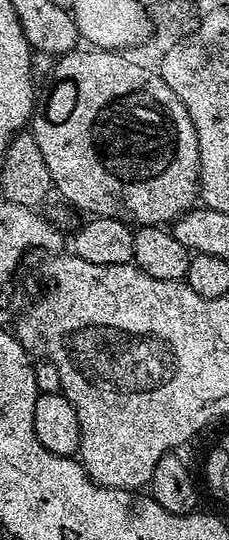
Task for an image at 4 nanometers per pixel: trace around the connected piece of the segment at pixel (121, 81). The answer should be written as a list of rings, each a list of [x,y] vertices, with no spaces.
[[[78,47],[70,53],[62,53],[56,58],[53,65],[53,74],[49,77],[49,86],[45,94],[36,98],[31,118],[31,132],[35,143],[39,143],[39,151],[43,151],[43,159],[47,162],[47,171],[51,171],[53,189],[65,201],[70,201],[77,209],[82,209],[85,215],[94,217],[110,217],[119,219],[130,227],[142,225],[168,226],[181,217],[187,210],[198,204],[199,194],[197,191],[197,164],[199,163],[199,147],[195,139],[195,127],[191,123],[191,115],[187,115],[187,107],[163,83],[160,72],[156,68],[148,69],[137,61],[125,57],[124,52],[111,49],[98,49],[96,47]]]

